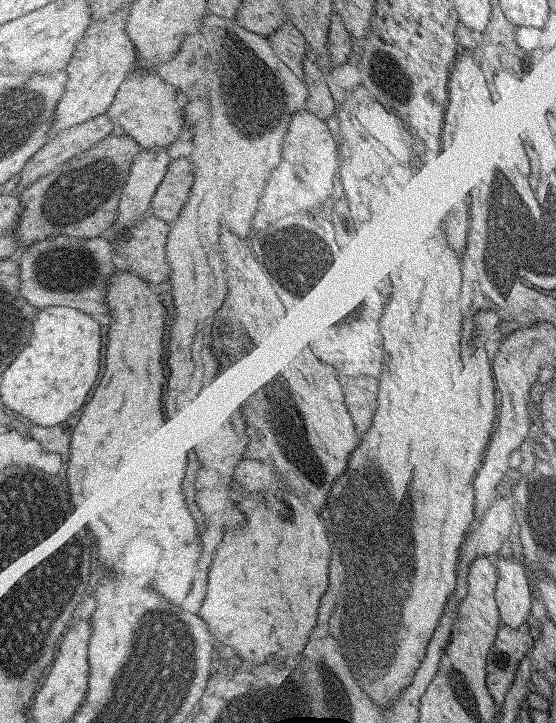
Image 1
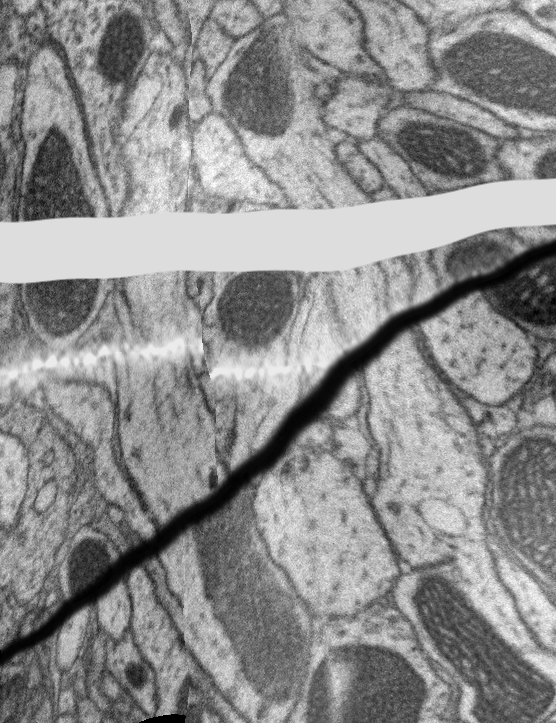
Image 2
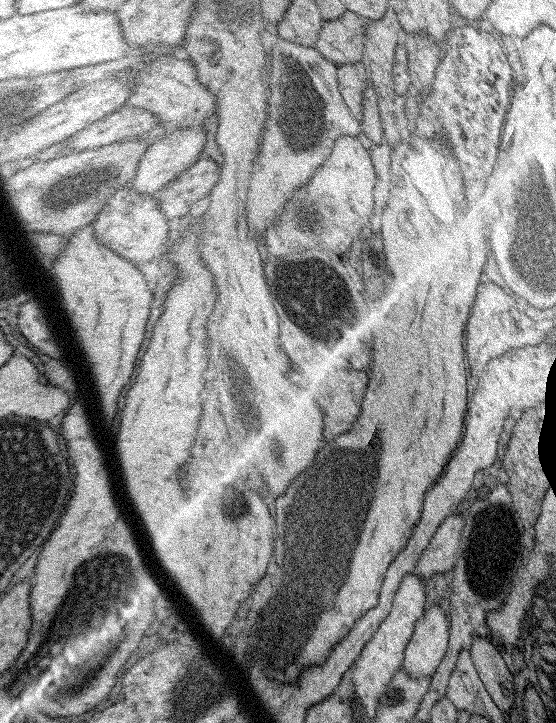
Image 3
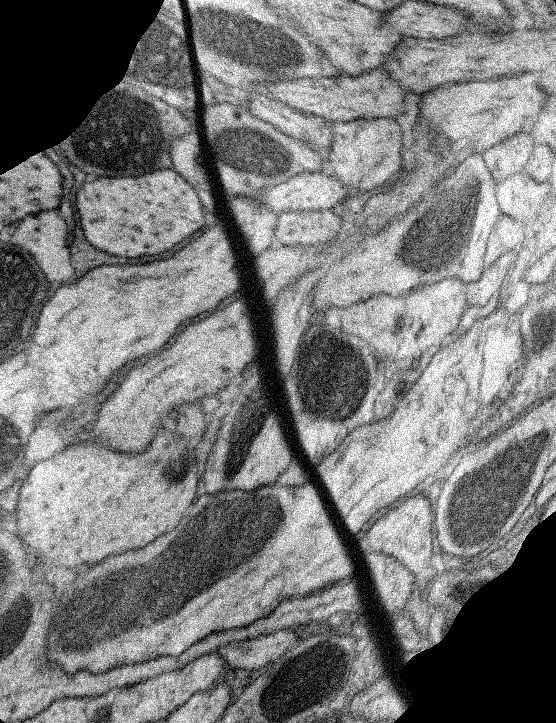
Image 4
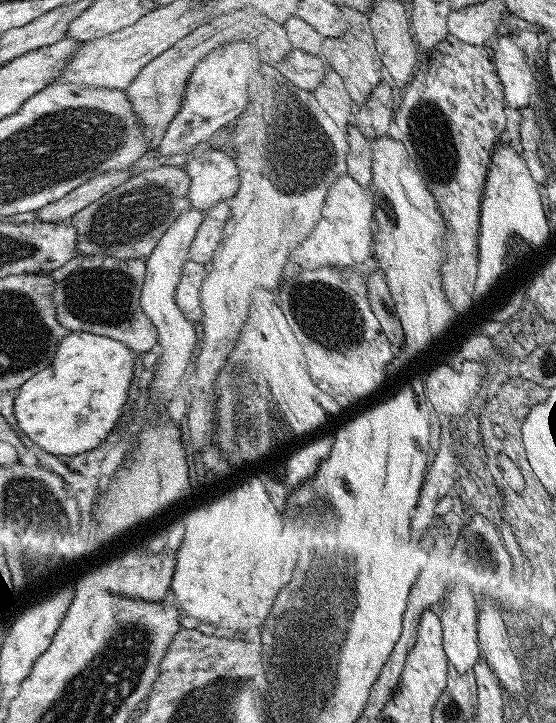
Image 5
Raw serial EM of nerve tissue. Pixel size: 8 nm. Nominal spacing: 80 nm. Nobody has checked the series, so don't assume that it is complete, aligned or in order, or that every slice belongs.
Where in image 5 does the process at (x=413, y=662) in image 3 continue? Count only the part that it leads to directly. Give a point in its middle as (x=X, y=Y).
(x=460, y=616)

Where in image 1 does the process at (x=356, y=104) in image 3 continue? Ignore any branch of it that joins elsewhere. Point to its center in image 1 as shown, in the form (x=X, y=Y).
(x=290, y=43)

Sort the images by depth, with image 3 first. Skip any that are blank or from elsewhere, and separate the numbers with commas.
3, 4, 1, 2, 5

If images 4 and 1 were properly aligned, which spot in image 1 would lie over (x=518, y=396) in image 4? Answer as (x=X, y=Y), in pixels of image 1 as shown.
(x=431, y=138)

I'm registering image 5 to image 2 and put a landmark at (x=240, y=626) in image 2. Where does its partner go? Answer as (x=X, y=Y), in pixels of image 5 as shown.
(x=336, y=645)

